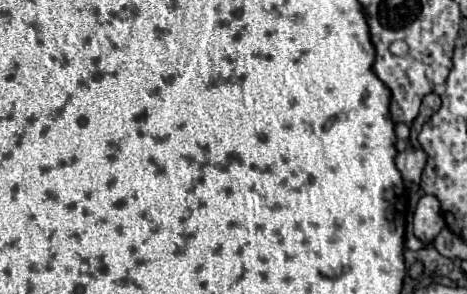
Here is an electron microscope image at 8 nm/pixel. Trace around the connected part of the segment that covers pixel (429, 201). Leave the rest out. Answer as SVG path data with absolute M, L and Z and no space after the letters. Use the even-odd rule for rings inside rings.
M421 196L415 212L413 212L413 232L423 242L433 242L435 234L445 226L441 216L441 206L435 196Z

